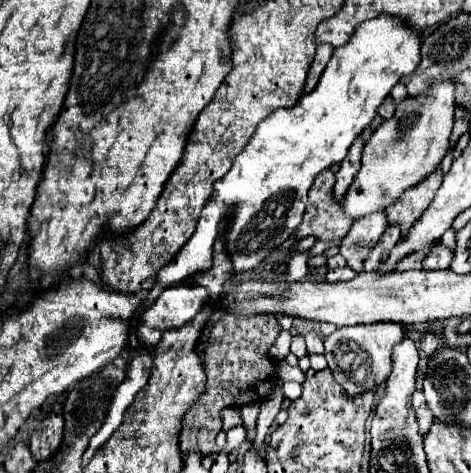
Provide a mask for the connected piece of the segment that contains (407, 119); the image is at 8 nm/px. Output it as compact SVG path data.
M449 81L435 83L427 95L401 101L395 115L383 121L363 147L361 169L341 201L343 213L351 219L361 219L363 215L385 211L389 205L397 203L407 189L431 175L449 151L453 111L455 95Z

